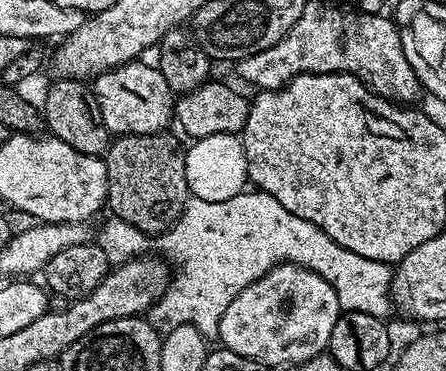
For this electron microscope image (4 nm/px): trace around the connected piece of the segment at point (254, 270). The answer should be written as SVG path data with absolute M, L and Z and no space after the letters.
M244 192L220 203L191 196L180 218L154 239L156 248L160 250L156 251L173 267L171 285L149 311L149 321L156 330L166 332L178 326L192 326L200 330L204 338L214 339L219 332L221 316L225 316L225 308L233 304L235 295L249 284L261 280L261 276L281 262L292 262L295 266L317 272L317 276L324 278L337 294L340 311L369 312L382 319L388 317L387 313L393 310L390 295L393 270L388 263L369 260L365 256L357 256L357 252L349 252L349 248L341 248L341 244L325 236L317 224L309 224L309 220L293 216L289 208L281 208L273 196L262 192L251 193L255 194Z

